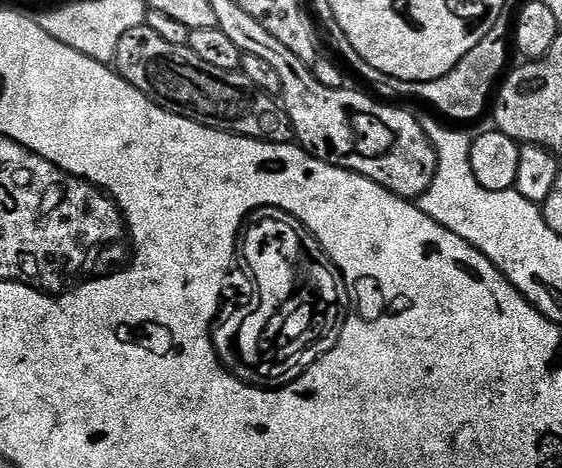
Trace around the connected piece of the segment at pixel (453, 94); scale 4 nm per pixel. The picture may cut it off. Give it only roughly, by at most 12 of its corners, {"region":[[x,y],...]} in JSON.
{"region":[[498,26],[443,78],[403,82],[367,66],[351,42],[337,52],[371,87],[430,104],[449,122],[486,115],[506,71]]}

